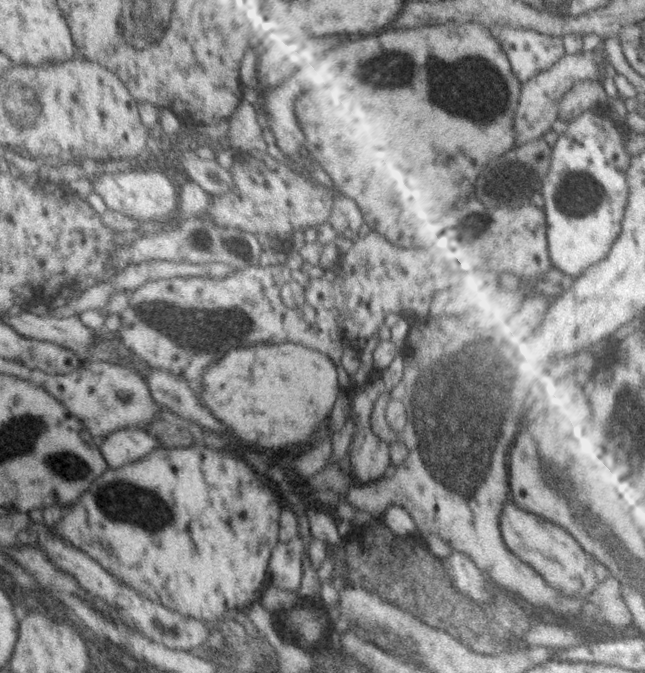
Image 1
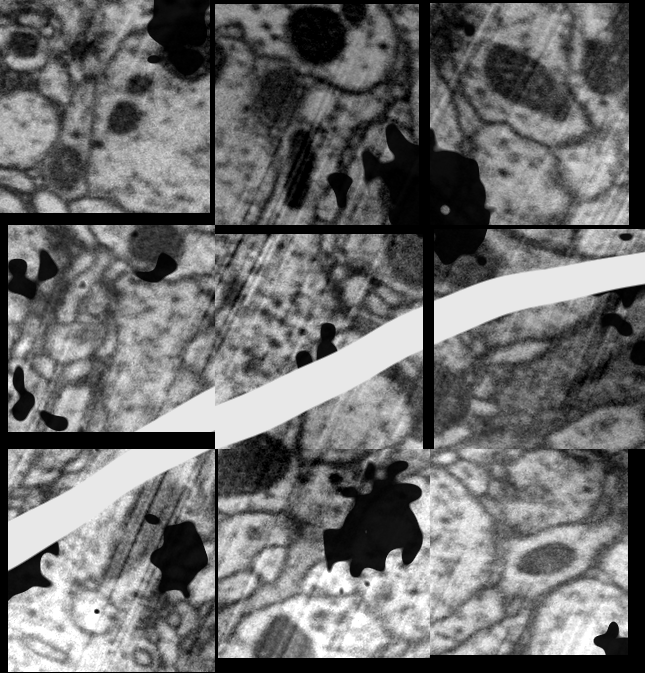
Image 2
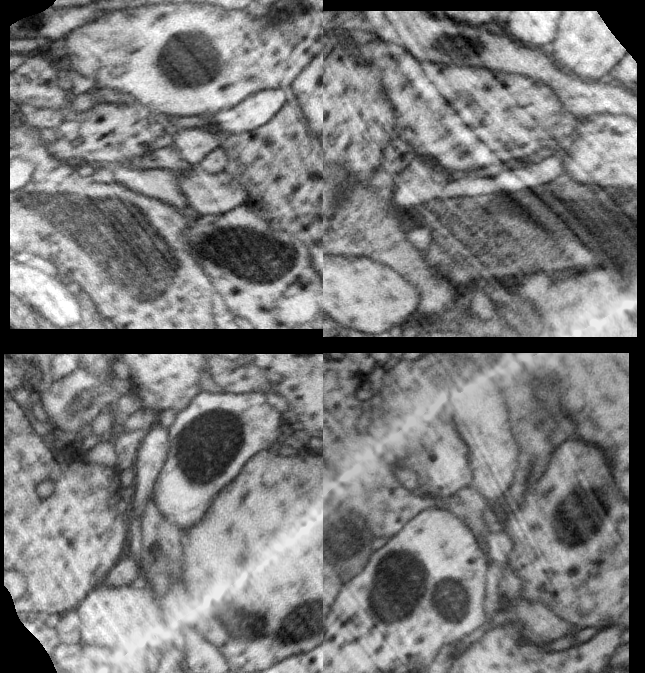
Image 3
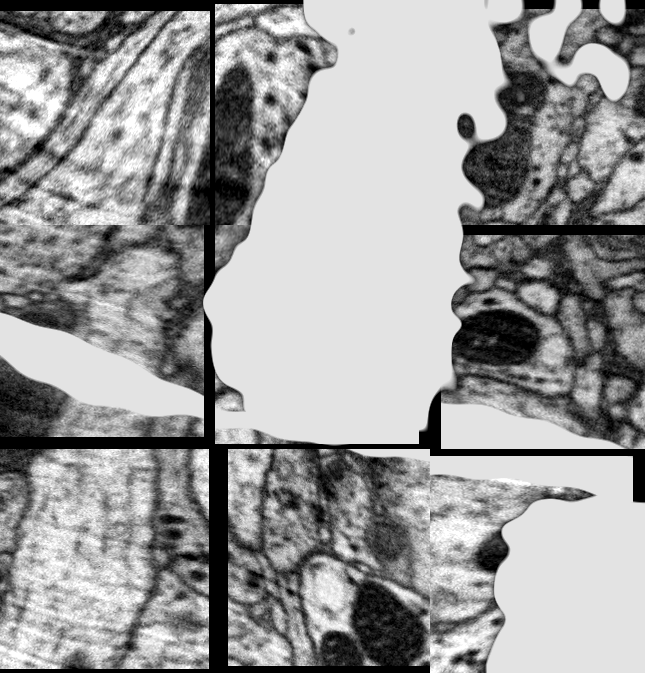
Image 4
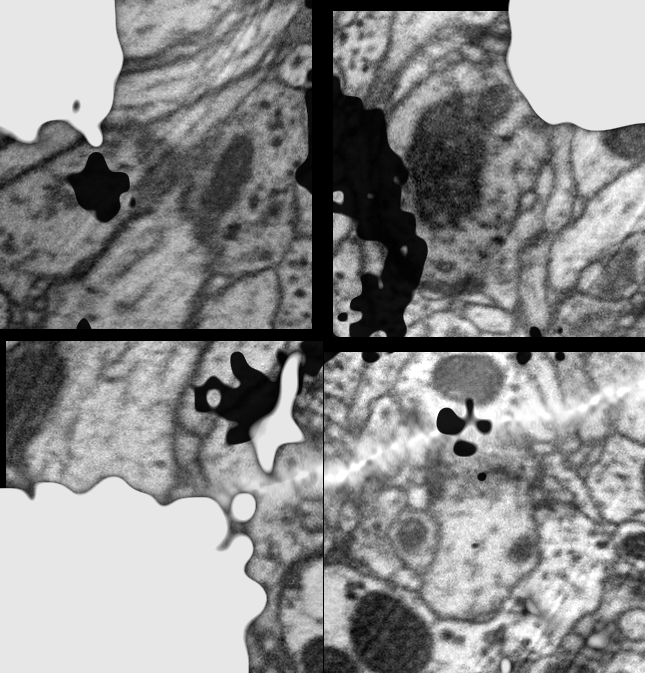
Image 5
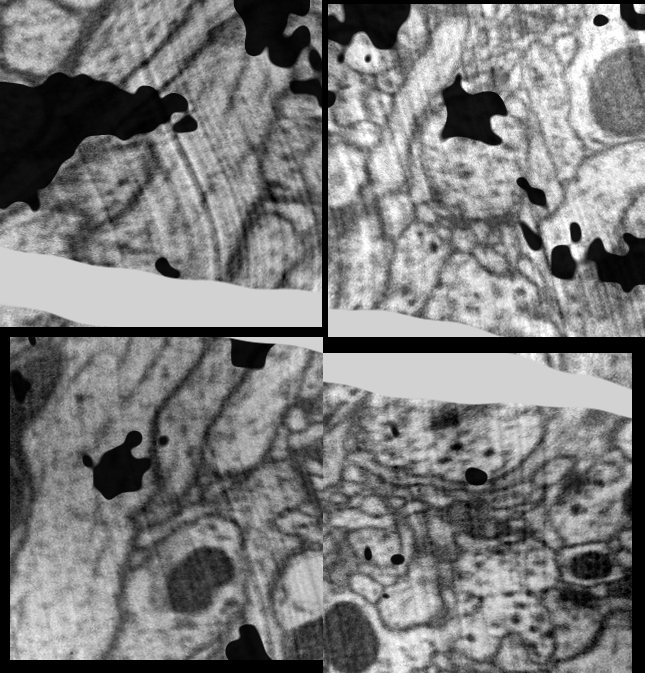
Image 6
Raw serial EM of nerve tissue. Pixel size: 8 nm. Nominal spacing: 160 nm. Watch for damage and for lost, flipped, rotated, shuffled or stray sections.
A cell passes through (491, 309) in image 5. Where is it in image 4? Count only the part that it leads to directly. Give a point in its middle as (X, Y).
(540, 294)

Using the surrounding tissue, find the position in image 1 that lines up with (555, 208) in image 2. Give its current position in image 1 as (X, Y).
(558, 521)

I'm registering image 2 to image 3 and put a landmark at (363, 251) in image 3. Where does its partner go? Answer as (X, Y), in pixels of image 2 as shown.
(396, 442)

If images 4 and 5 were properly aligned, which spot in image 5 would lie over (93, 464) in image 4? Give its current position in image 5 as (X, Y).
(98, 455)

